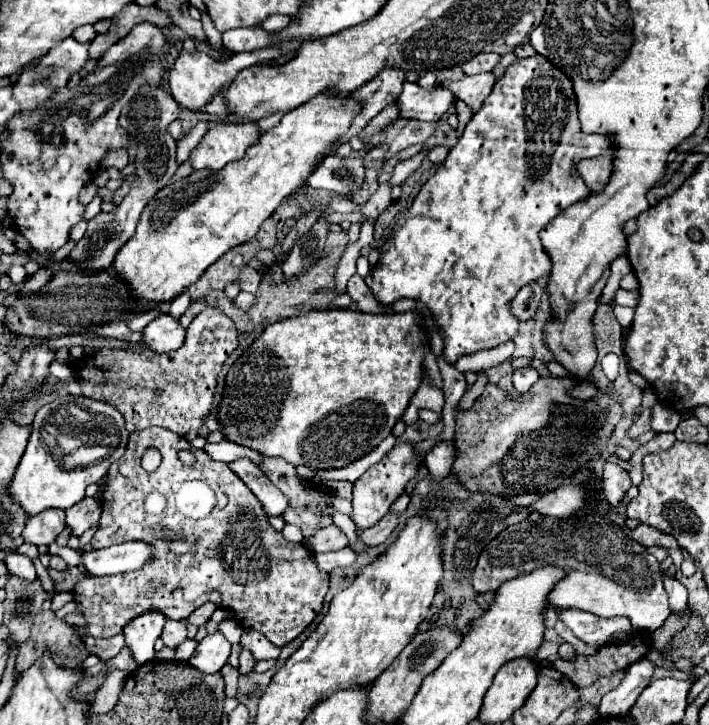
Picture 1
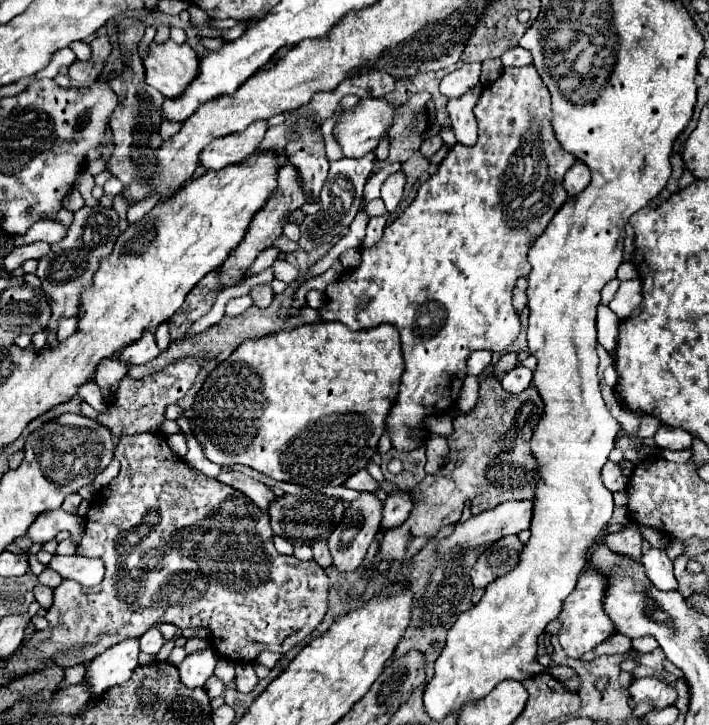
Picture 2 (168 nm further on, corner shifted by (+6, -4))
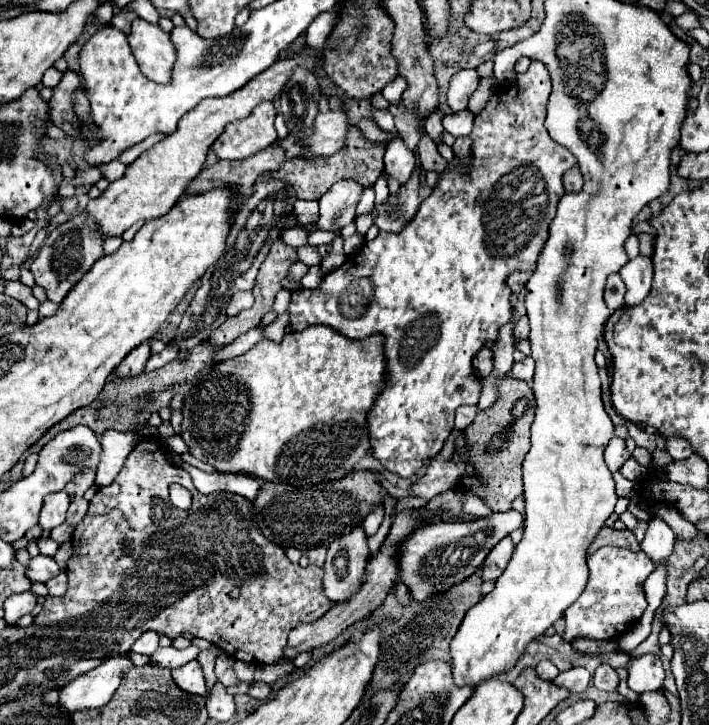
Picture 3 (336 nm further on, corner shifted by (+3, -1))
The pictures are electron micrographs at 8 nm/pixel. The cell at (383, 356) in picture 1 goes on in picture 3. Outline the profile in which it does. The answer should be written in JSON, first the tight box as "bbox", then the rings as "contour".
{"bbox":[181,325,385,485],"contour":[[[315,325],[301,333],[287,333],[279,345],[263,339],[247,353],[201,373],[183,401],[181,437],[195,459],[223,473],[247,473],[289,485],[333,481],[351,473],[353,465],[367,455],[367,411],[383,385],[385,355],[381,335],[353,341],[329,327]]]}

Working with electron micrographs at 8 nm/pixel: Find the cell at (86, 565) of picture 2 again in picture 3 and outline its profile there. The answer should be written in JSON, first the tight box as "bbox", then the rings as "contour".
{"bbox":[25,555,59,583],"contour":[[[37,555],[29,561],[27,569],[25,569],[25,577],[31,583],[47,583],[51,577],[55,577],[59,573],[59,565],[55,563],[53,557],[45,557],[45,555]]]}

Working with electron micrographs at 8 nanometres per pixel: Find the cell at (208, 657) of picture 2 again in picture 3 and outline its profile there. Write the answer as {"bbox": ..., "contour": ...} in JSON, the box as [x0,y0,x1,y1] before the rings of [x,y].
{"bbox":[173,661,207,695],"contour":[[[191,661],[191,663],[183,665],[183,667],[173,669],[173,681],[185,693],[191,693],[191,695],[207,695],[205,677],[203,677],[203,671],[201,671],[201,667],[199,667],[197,661]]]}

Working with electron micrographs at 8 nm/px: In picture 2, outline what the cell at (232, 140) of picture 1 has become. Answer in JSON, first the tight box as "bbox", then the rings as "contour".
{"bbox":[200,120,266,170],"contour":[[[258,120],[250,124],[244,132],[216,138],[200,152],[200,166],[204,166],[206,170],[220,170],[228,164],[242,162],[246,156],[258,150],[258,144],[262,142],[266,130],[266,120]]]}

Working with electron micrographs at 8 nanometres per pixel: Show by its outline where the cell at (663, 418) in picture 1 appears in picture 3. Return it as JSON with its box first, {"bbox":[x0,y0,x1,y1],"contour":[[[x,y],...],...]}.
{"bbox":[667,437,691,461],"contour":[[[671,437],[667,439],[667,451],[673,458],[673,461],[687,459],[691,455],[691,445],[689,441],[682,437]]]}

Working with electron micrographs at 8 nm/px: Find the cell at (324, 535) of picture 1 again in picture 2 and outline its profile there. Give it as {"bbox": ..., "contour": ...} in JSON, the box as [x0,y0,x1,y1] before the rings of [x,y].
{"bbox":[312,540,330,568],"contour":[[[326,540],[316,542],[316,544],[312,546],[312,552],[314,552],[314,560],[316,560],[322,568],[330,566],[330,550],[326,548]]]}

